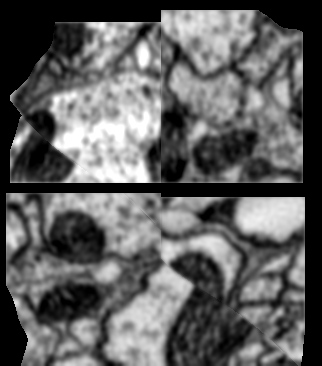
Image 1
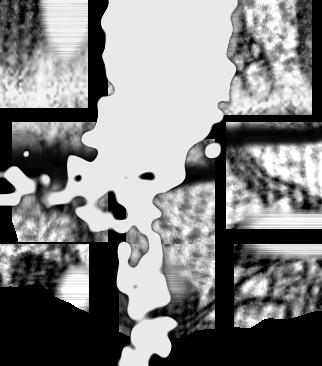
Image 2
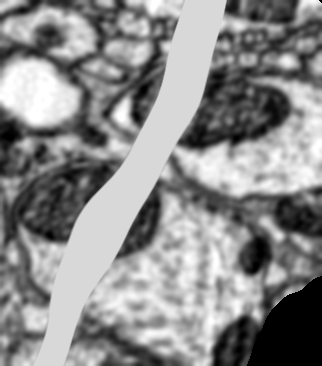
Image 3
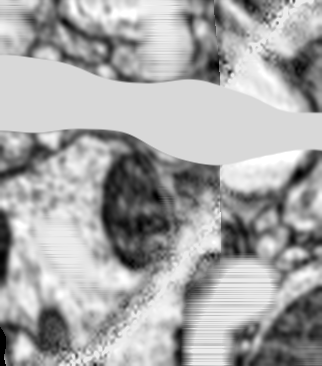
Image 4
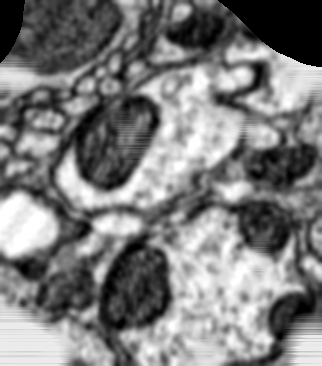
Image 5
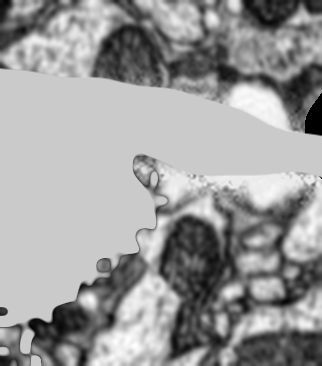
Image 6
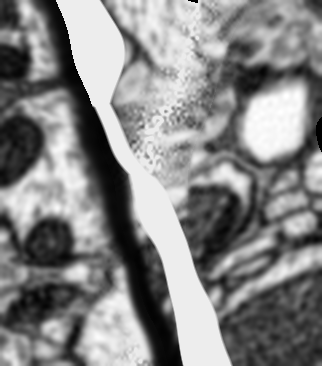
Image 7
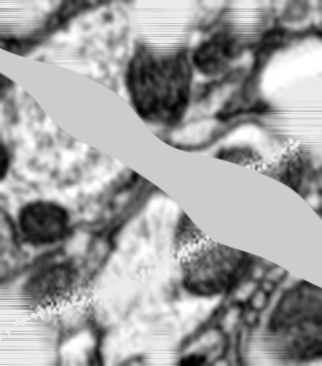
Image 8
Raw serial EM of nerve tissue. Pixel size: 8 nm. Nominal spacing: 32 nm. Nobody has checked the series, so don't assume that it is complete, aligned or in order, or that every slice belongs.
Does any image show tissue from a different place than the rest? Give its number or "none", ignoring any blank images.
none

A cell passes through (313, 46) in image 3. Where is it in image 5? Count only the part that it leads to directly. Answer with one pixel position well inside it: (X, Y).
(182, 11)

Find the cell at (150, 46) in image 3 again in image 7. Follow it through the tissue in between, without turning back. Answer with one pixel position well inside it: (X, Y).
(291, 201)

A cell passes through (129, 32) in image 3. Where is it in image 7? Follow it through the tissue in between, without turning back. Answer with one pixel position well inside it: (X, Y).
(304, 224)

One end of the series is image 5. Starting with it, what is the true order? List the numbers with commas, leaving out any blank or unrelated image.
5, 1, 8, 7, 6, 2, 4, 3

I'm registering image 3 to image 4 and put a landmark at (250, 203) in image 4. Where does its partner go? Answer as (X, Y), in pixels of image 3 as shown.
(87, 87)

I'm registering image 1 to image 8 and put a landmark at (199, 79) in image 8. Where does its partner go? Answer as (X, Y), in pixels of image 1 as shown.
(194, 170)

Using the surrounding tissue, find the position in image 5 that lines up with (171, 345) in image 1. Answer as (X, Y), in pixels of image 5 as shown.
(156, 123)

